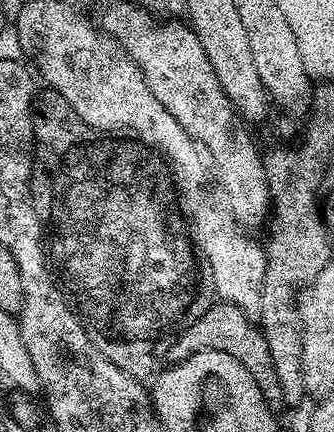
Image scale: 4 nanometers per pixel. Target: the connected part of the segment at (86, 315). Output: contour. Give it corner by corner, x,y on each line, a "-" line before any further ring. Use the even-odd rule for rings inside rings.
52,89
44,90
45,91
38,90
33,97
33,141
35,144
35,154
33,157
31,199
35,204
36,210
43,213
43,227
47,232
48,258
51,260
52,266
55,268
56,278
59,280
64,294
67,296
73,310
77,312
77,318
81,320
81,324
85,327
85,332
88,333
89,339
95,345
95,349
99,349
99,353
103,353
103,357
107,357
107,361
111,361
116,365
116,367
123,369
123,373
133,376
133,378
138,381
144,380
146,378
144,375
150,374
149,376
152,376
154,372
158,370
157,362
159,362
161,358
164,360
166,356
168,356
171,345
175,345
177,338
179,338
184,331
188,329
188,327
195,325
195,321
199,321
199,317
203,317
203,313
207,313
207,309
213,306
215,296
213,293
213,282
211,281
211,269
208,265
203,265
198,252
194,248
193,240
187,226
187,220
181,210
181,204
177,198
177,189
173,186
173,177
170,172
169,165
161,158
160,154
154,151
148,143
142,143
141,140
136,137
126,137
121,133
110,133
108,131
95,130
91,125
87,125
87,121
83,121
79,117
79,113
75,113
75,109
71,109
71,105
67,105
67,101
58,93
58,91
54,91

